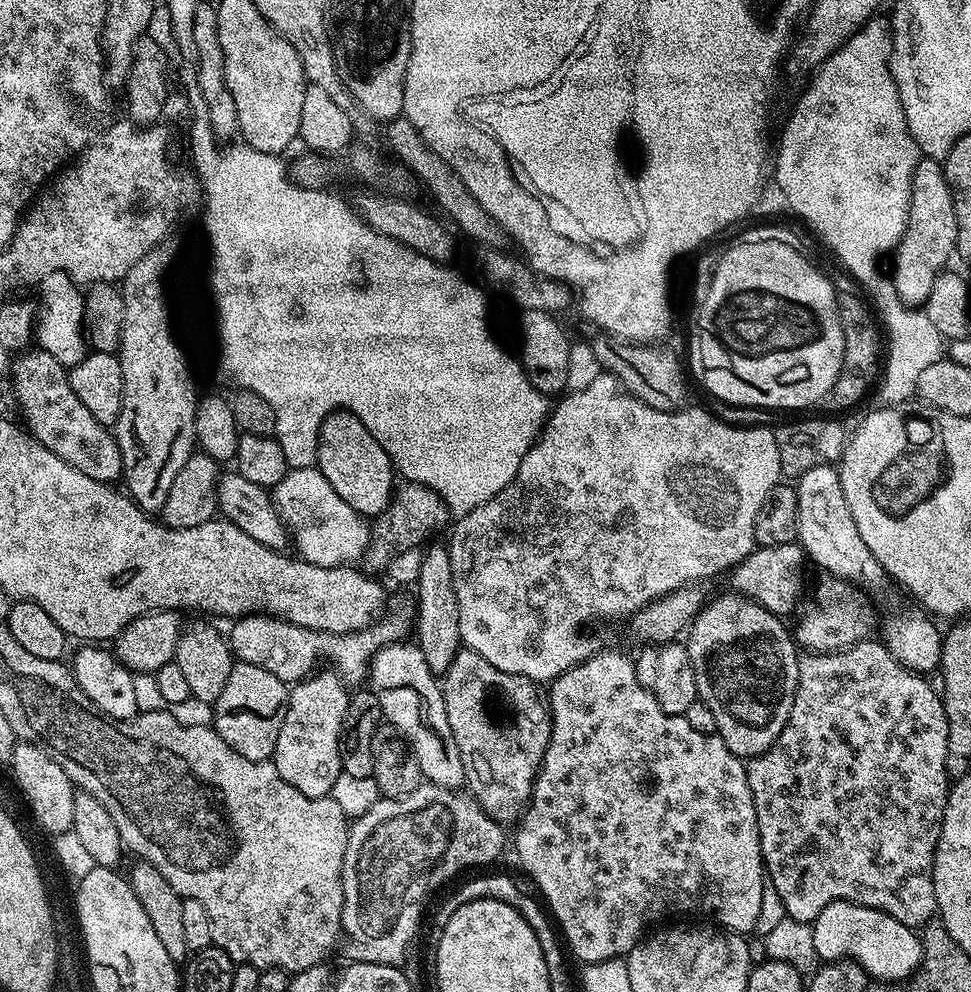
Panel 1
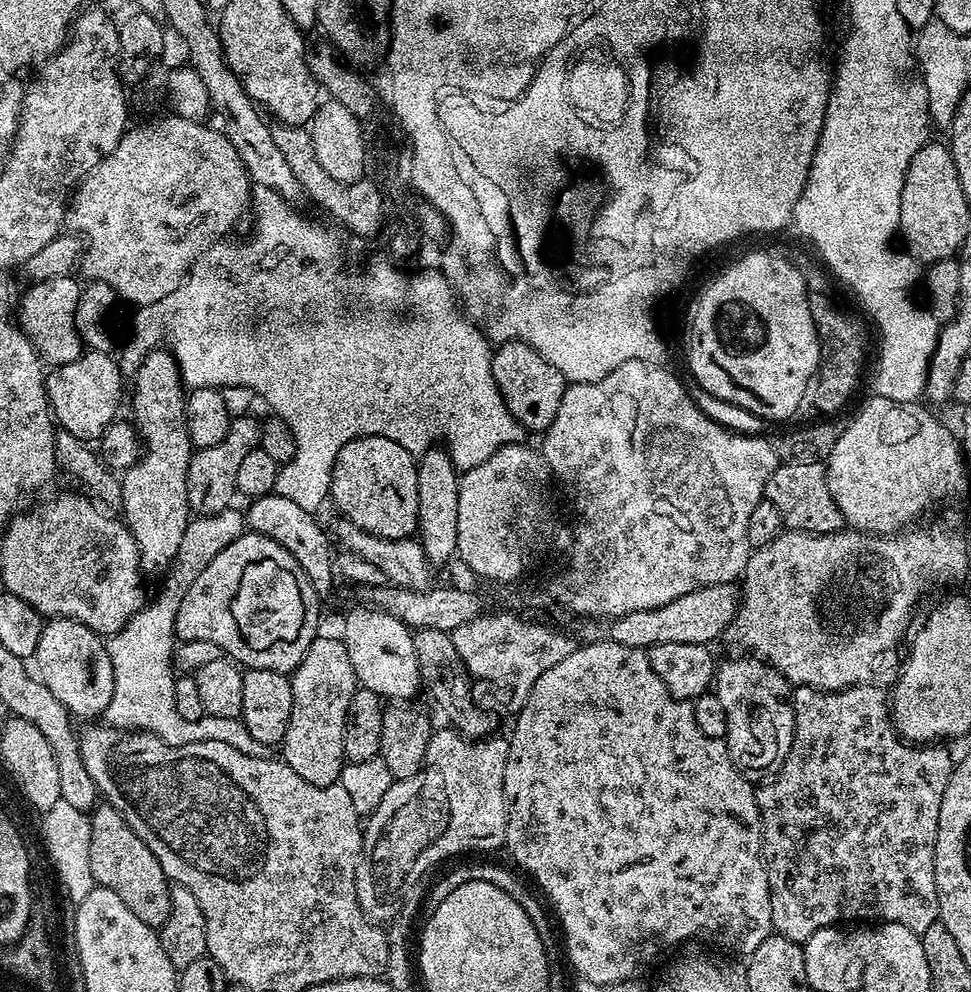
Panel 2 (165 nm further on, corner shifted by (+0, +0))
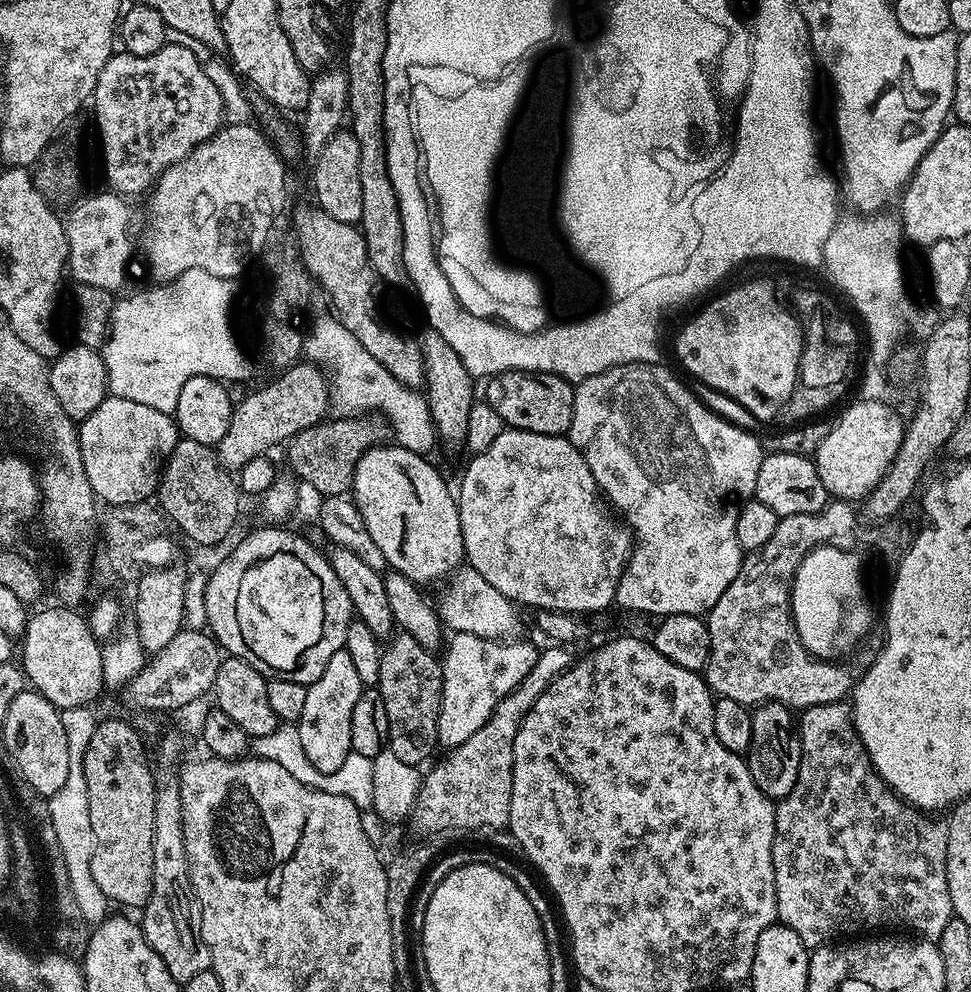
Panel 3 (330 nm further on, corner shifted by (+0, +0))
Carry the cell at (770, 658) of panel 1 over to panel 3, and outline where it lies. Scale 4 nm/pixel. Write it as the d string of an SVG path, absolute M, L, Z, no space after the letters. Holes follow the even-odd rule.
M771 702L759 705L752 712L754 722L754 738L752 747L746 753L748 769L762 794L766 794L769 800L779 802L794 790L794 782L798 782L798 766L800 765L800 734L798 731L798 720L793 709L787 708L784 704L773 704Z

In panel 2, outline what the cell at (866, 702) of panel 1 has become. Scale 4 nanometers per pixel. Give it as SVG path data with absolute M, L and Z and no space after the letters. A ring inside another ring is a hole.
M855 684L838 692L824 692L821 688L797 687L792 694L792 705L796 715L796 729L788 757L779 765L776 777L769 784L756 788L756 801L764 827L762 855L768 869L772 926L775 935L790 938L804 945L814 933L841 922L856 922L859 916L873 916L873 921L901 924L912 932L922 933L940 918L940 903L934 878L934 850L938 838L938 810L942 810L942 794L946 794L946 782L954 767L954 756L936 742L917 746L901 738L896 730L890 711L890 696L881 685Z

